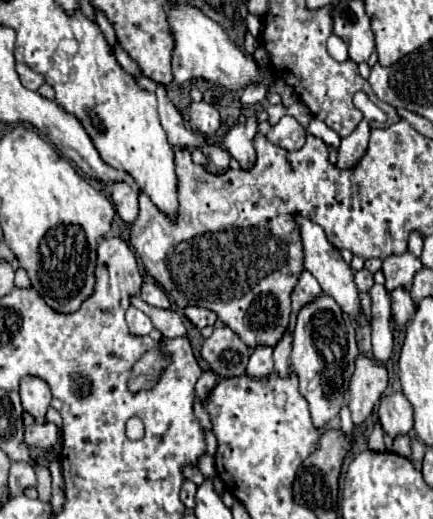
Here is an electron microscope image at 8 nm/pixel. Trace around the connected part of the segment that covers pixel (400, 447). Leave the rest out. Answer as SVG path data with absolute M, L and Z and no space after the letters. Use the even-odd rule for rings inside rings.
M398 436L398 438L394 440L392 450L394 450L396 454L408 458L408 456L410 456L410 436Z

